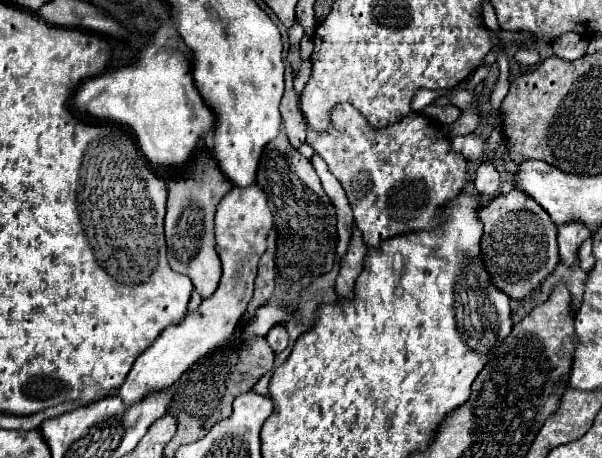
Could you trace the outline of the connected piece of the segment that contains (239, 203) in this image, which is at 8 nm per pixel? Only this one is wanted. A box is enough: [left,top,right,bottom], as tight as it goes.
[118,183,272,405]

